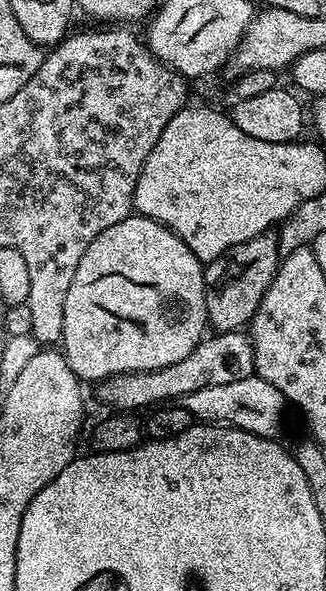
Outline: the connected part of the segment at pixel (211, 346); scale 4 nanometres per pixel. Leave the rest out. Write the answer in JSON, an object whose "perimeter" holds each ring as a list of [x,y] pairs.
{"perimeter":[[[244,331],[218,332],[197,344],[195,350],[191,350],[191,354],[187,354],[187,358],[181,362],[163,366],[154,372],[124,372],[100,381],[96,385],[97,396],[103,403],[110,404],[113,410],[148,409],[166,402],[180,401],[181,397],[202,390],[203,387],[242,381],[254,375],[254,366],[253,344]]]}

